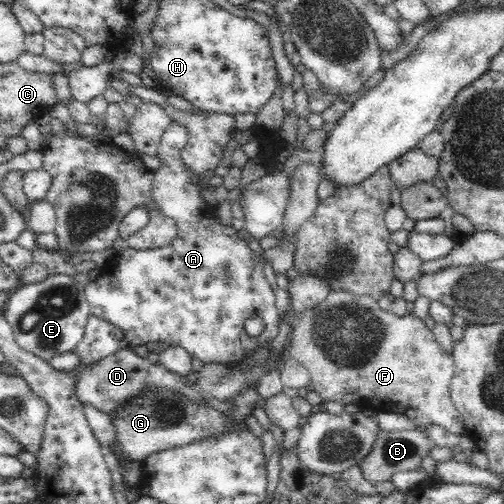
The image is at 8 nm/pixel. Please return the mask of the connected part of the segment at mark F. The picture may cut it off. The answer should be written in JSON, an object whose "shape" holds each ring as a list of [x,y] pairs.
{"shape":[[[336,290],[336,292],[329,292],[327,297],[316,308],[306,310],[306,312],[302,312],[298,316],[299,324],[293,328],[289,355],[295,360],[298,360],[310,372],[311,384],[314,386],[314,391],[320,395],[322,402],[334,401],[341,403],[343,406],[353,403],[366,409],[371,408],[380,413],[398,413],[400,415],[406,415],[406,417],[412,419],[414,423],[421,427],[426,427],[429,424],[438,424],[438,426],[446,428],[452,434],[465,435],[464,421],[462,421],[460,413],[456,411],[456,406],[451,400],[451,381],[455,374],[453,356],[450,352],[444,352],[438,347],[433,332],[430,332],[424,325],[424,322],[418,319],[418,317],[415,317],[414,314],[397,316],[392,314],[390,310],[384,311],[380,309],[378,302],[367,296],[352,296],[349,292]]]}

